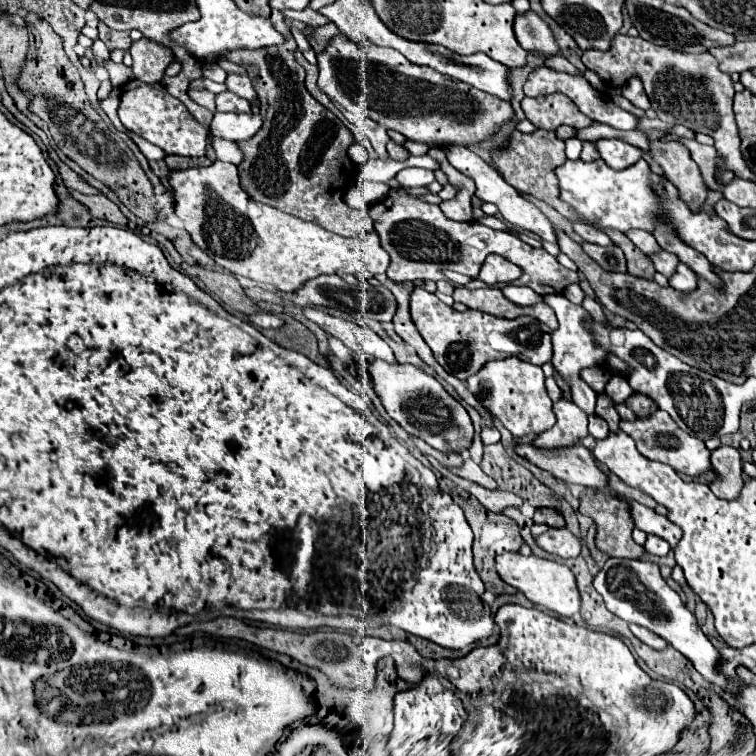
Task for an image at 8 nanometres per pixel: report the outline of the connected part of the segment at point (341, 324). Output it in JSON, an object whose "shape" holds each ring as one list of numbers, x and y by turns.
{"shape":[[304,307,302,309,304,317,314,321,320,329,324,329,328,335,340,339,348,349,352,349,360,357,370,357,370,359,384,359,384,361,396,361,392,349,368,327,360,327,352,321,332,317,326,311,318,307]]}

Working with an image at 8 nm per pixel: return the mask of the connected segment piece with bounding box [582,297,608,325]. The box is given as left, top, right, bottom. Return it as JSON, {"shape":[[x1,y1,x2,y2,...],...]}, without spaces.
{"shape":[[586,297,586,299,584,299,584,303,582,303,582,307,584,307,584,309,590,313,590,317,592,317,596,323,608,325,608,321,606,321,606,315,604,315,604,311,602,311,602,305,600,305,598,301,594,301,594,299]]}

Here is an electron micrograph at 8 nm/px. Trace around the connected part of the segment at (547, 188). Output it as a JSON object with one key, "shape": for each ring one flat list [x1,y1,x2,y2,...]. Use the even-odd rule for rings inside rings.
{"shape":[[536,129,534,133,512,131,508,147,504,147,500,151,492,151,492,165,496,167,496,171,504,177,504,181,508,185,512,185,520,193,528,193,536,199,546,201,560,215,564,215,566,219,576,223,576,221,582,221,582,219,576,215,576,211,572,211,572,207,568,207,568,203,560,201,560,195,558,195,558,179,556,179,554,169,558,165,562,165,564,161,566,161,564,141,558,139,554,131,542,131,542,129]]}

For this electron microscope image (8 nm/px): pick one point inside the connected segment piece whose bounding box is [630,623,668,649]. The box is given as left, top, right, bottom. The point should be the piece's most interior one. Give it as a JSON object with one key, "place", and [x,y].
{"place":[644,635]}

